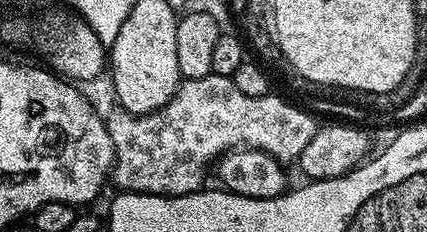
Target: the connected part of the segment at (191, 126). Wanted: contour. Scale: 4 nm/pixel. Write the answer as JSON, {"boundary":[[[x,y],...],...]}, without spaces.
{"boundary":[[[213,74],[195,80],[182,80],[173,98],[155,112],[134,116],[123,110],[115,111],[105,117],[106,129],[114,147],[112,184],[115,184],[115,189],[124,192],[147,192],[157,196],[183,196],[199,191],[203,187],[206,167],[209,164],[211,167],[222,153],[243,146],[267,152],[283,162],[297,161],[304,152],[304,146],[312,142],[312,134],[316,134],[320,127],[319,121],[314,121],[304,109],[281,100],[277,94],[248,98],[248,94],[240,94],[231,77]]]}

